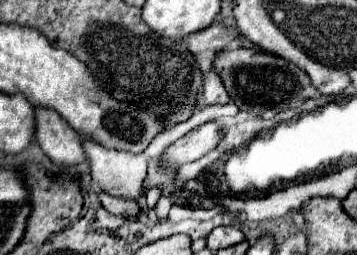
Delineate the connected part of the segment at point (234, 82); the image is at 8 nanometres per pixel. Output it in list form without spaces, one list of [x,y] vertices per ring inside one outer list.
[[[236,48],[236,50],[224,50],[216,56],[218,56],[214,58],[216,72],[220,74],[232,102],[236,102],[240,110],[268,108],[268,110],[284,112],[304,102],[308,98],[308,90],[312,88],[312,82],[308,74],[304,74],[304,70],[300,70],[296,64],[286,62],[284,58],[278,58],[274,54]]]

